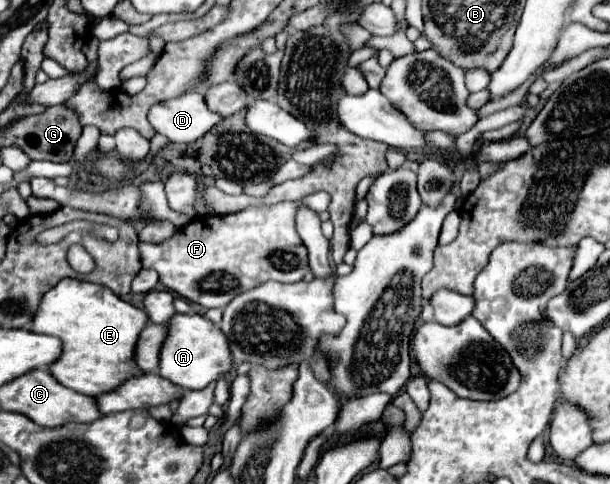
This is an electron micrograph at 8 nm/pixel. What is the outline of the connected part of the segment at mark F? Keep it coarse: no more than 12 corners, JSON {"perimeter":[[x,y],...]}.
{"perimeter":[[297,202],[198,215],[142,267],[206,309],[284,275],[308,253]]}

